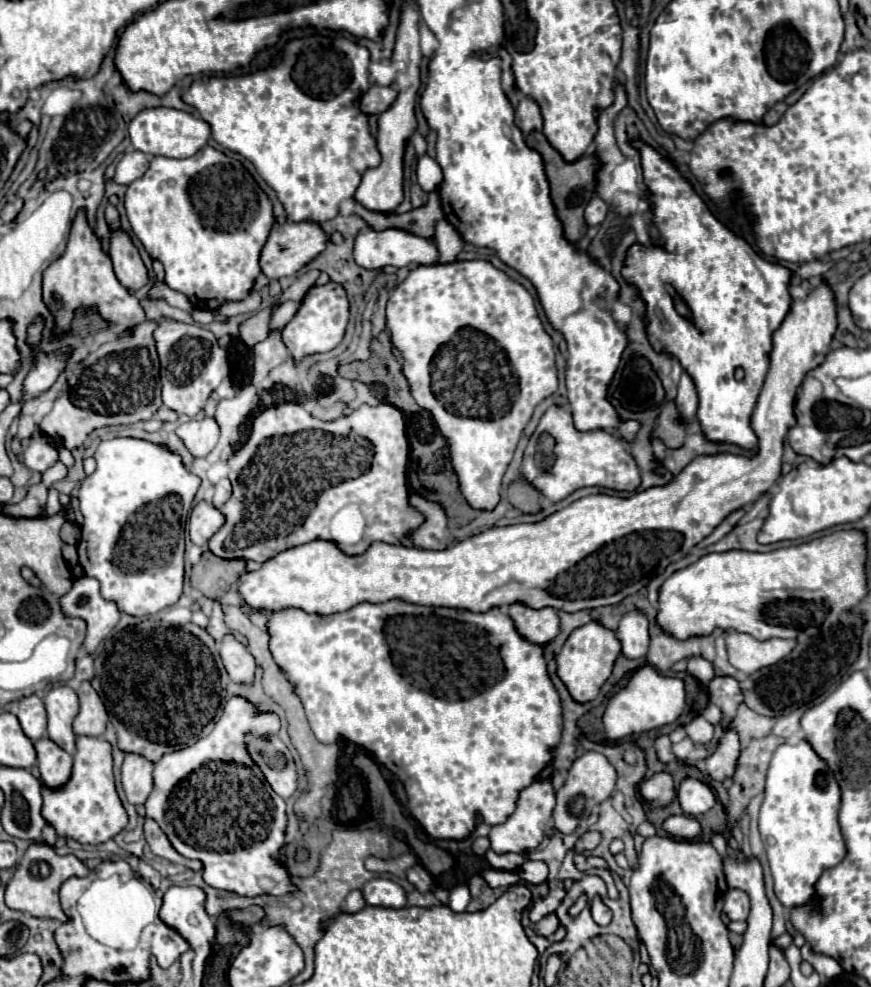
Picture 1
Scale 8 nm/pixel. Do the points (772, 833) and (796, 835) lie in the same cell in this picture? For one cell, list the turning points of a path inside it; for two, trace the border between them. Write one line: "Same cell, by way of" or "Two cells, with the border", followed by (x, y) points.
Same cell, by way of (784, 835)

